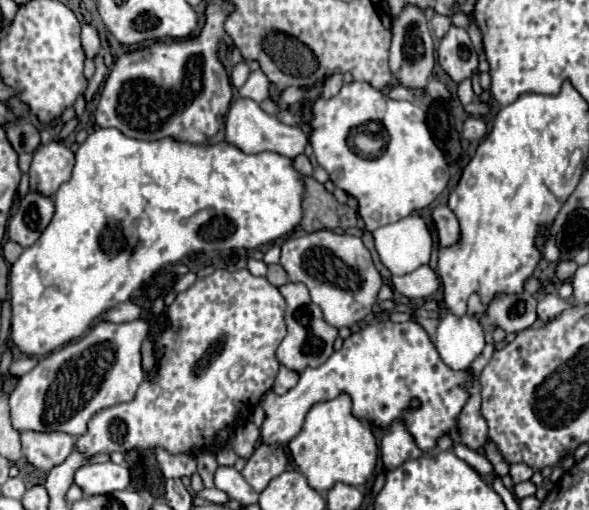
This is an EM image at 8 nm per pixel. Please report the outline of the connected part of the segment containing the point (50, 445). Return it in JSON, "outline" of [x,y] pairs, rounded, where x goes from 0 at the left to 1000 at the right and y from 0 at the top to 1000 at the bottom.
{"outline":[[[36,847],[42,898],[70,925],[80,925],[80,902],[110,902],[124,886],[127,859],[110,847]]]}

